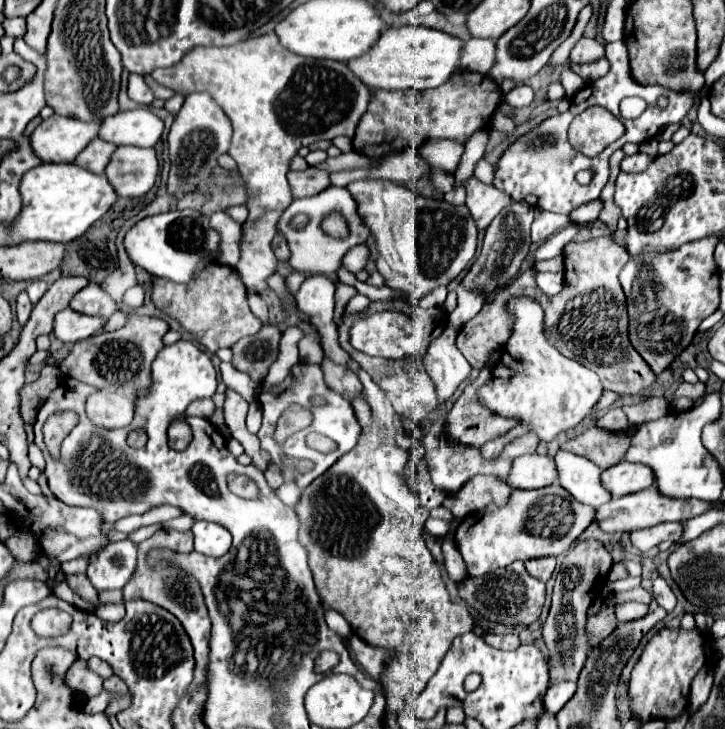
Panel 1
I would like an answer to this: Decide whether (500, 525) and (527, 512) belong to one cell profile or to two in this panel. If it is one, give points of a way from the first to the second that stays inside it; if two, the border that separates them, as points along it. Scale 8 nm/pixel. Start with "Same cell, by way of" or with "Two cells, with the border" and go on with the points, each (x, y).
Same cell, by way of (513, 520)

